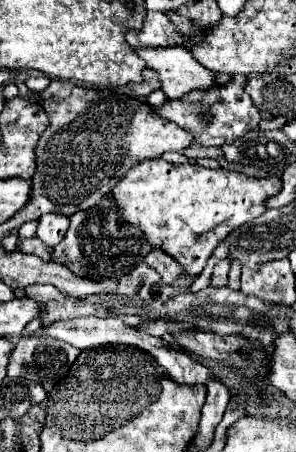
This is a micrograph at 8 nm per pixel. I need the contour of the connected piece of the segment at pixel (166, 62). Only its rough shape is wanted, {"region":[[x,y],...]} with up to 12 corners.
{"region":[[186,48],[134,50],[168,98],[214,86]]}

